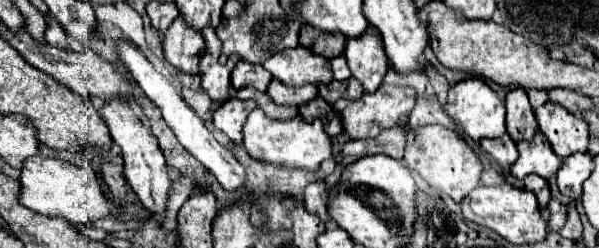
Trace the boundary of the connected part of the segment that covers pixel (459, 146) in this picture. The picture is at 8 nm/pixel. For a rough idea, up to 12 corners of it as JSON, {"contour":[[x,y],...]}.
{"contour":[[453,130],[407,132],[407,168],[461,202],[481,160]]}

